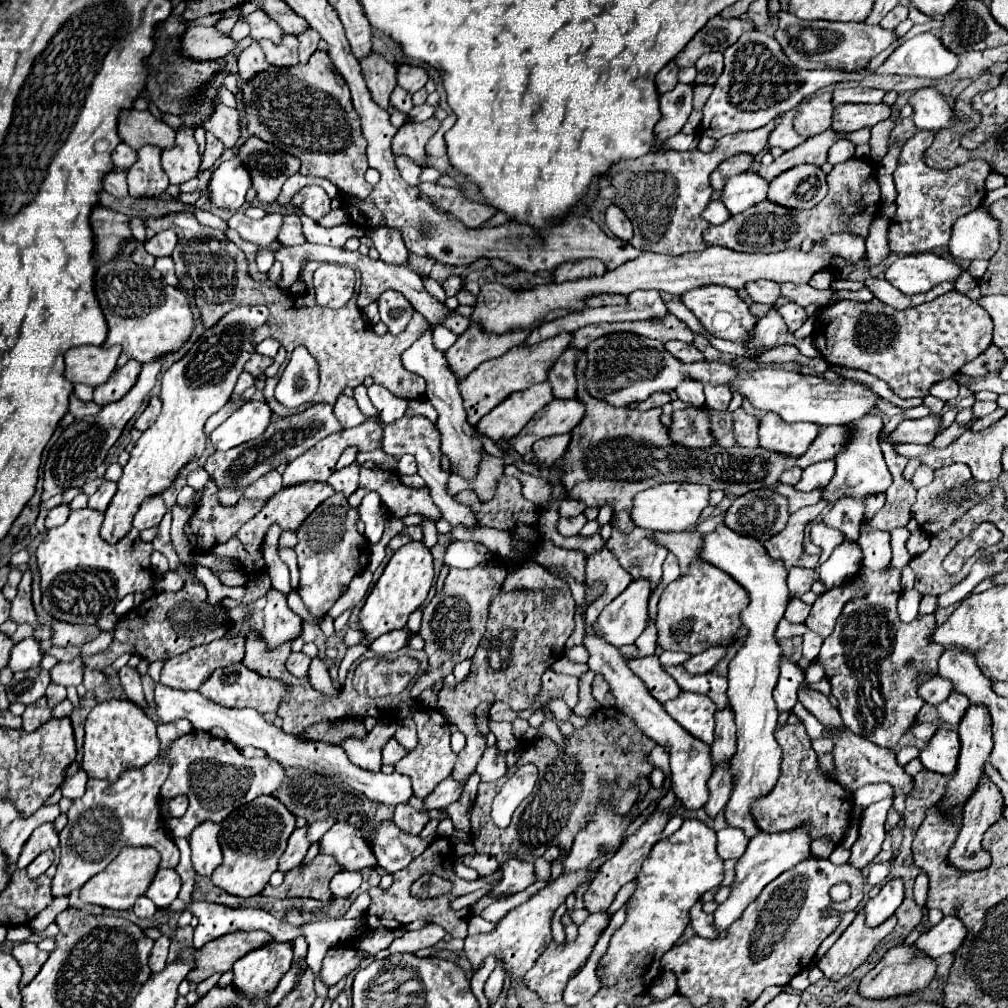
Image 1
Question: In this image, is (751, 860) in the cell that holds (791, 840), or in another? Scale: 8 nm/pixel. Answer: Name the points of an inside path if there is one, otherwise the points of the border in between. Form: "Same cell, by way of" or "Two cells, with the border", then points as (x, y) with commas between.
Same cell, by way of (771, 847)

